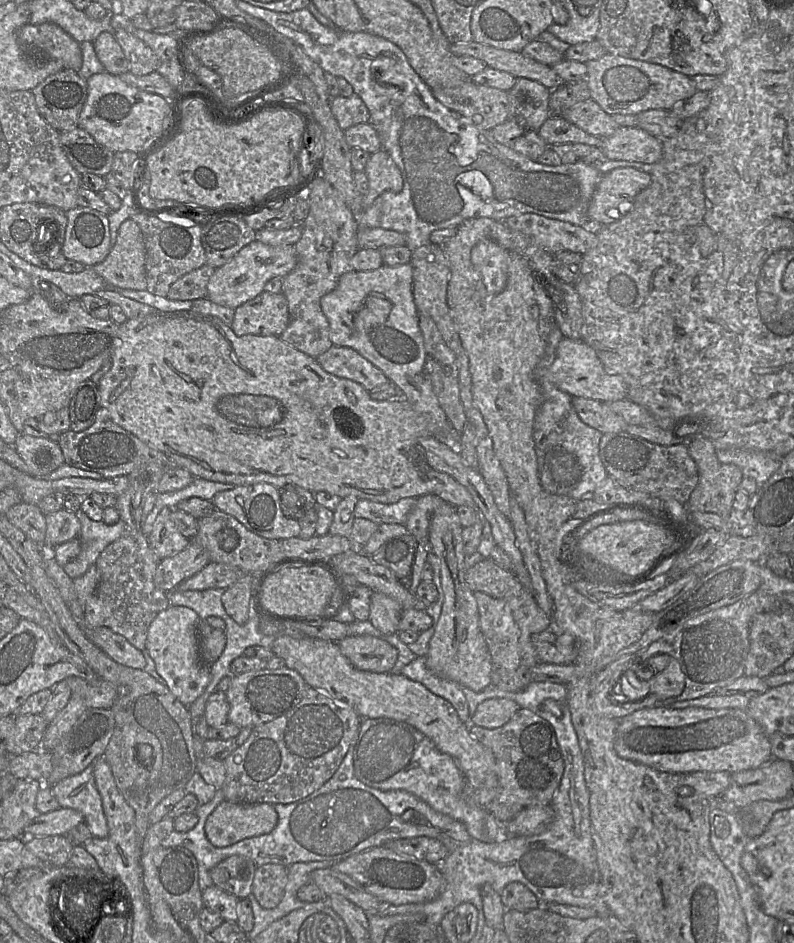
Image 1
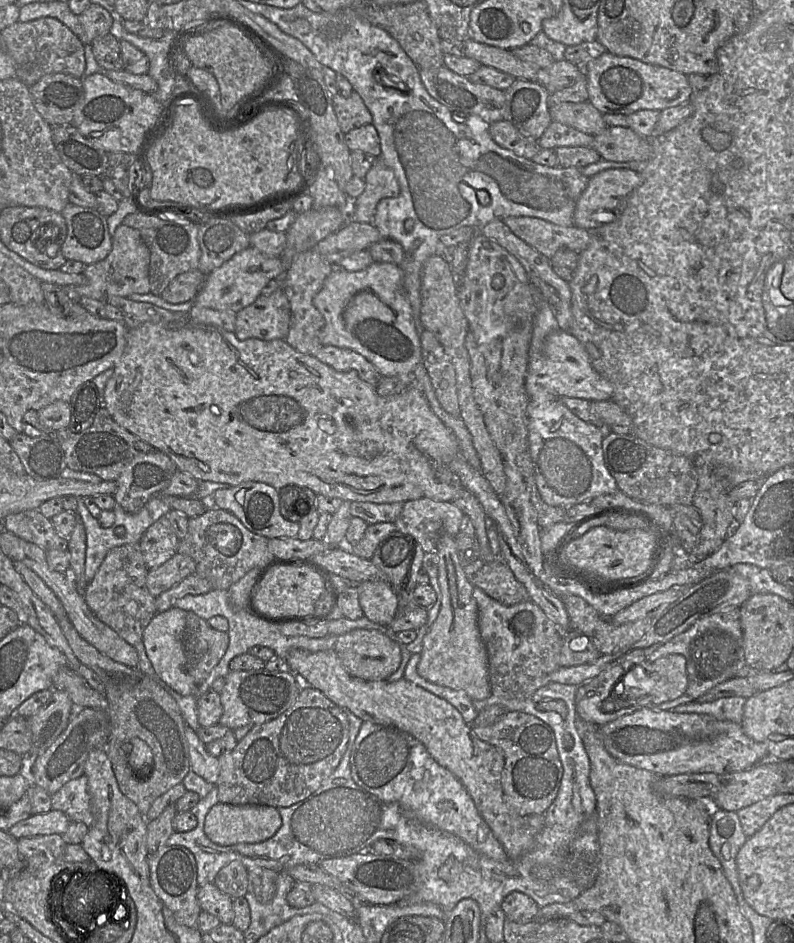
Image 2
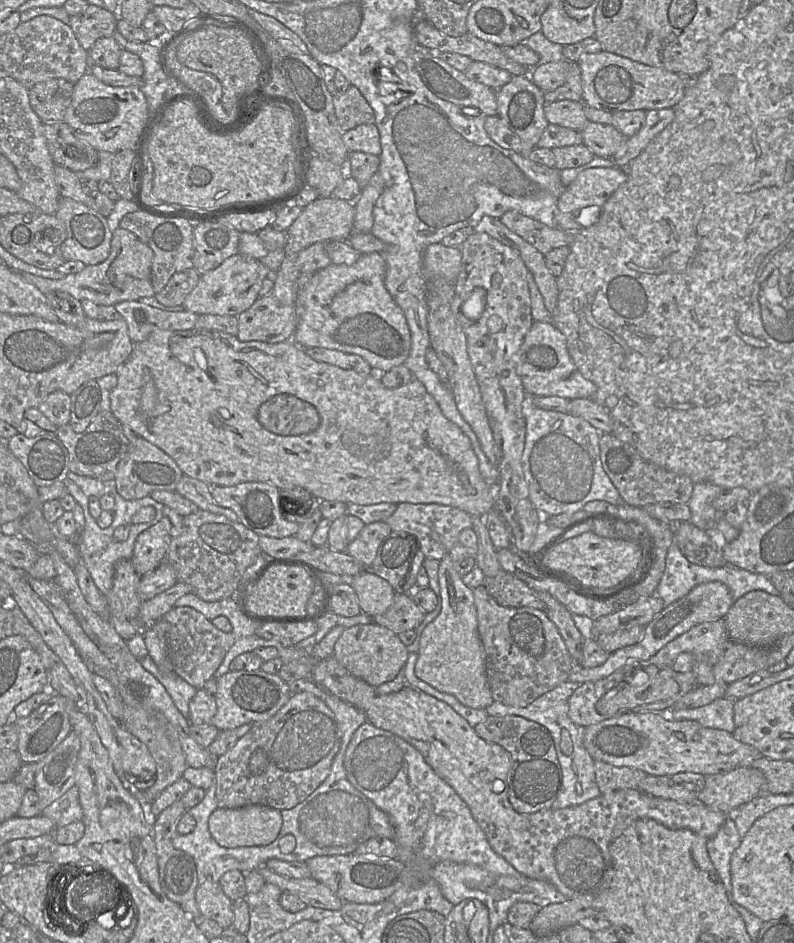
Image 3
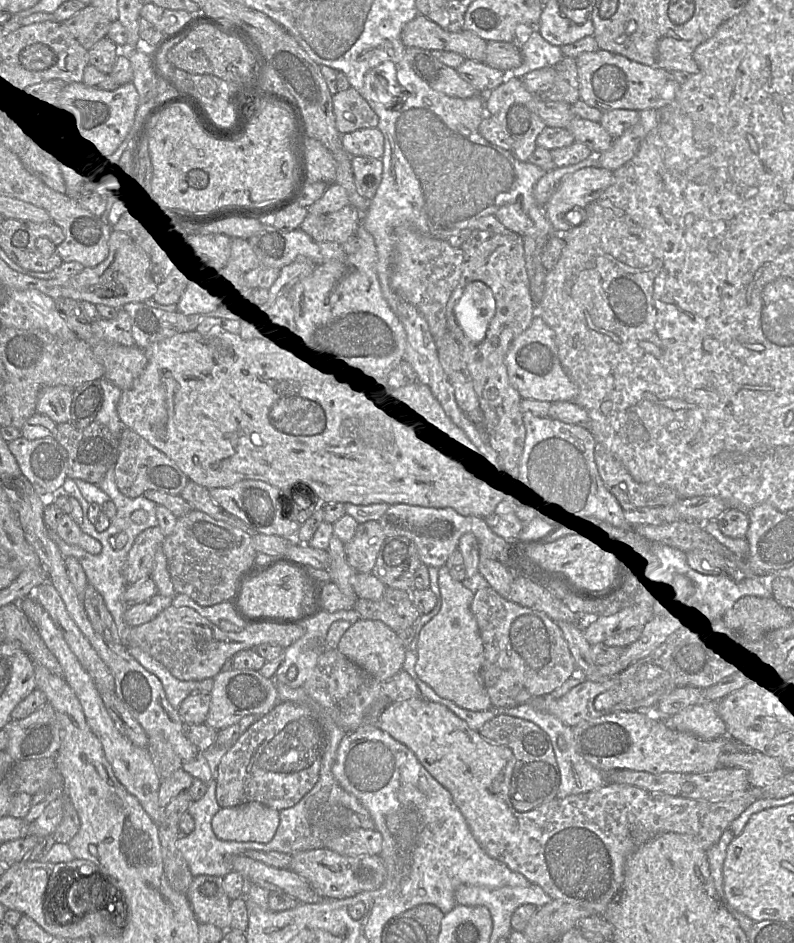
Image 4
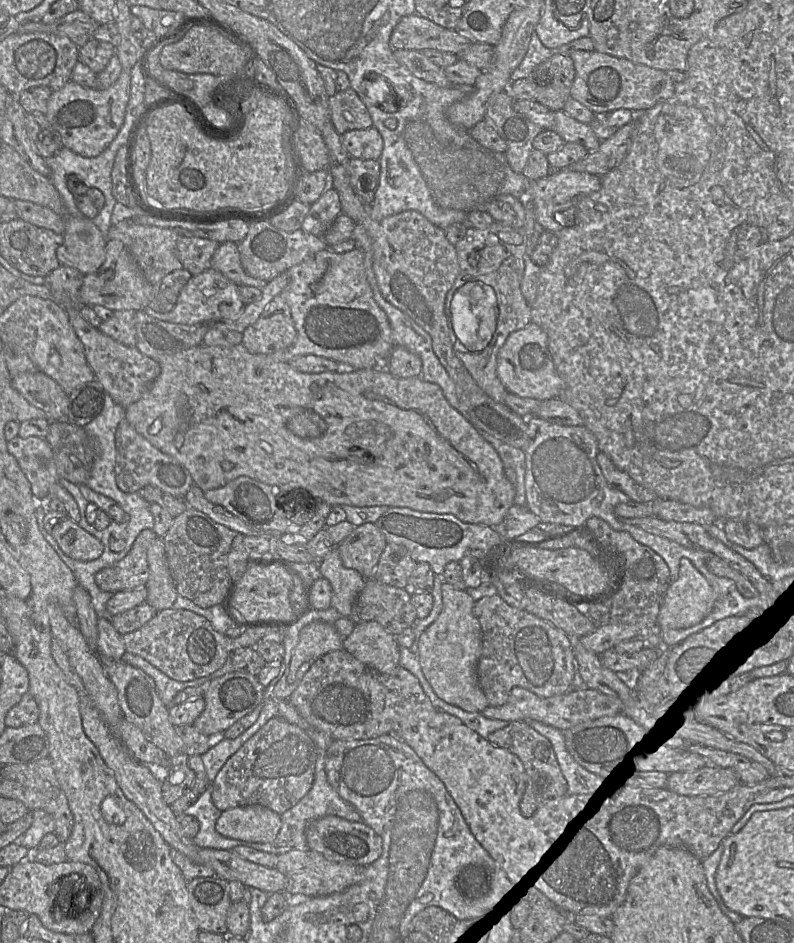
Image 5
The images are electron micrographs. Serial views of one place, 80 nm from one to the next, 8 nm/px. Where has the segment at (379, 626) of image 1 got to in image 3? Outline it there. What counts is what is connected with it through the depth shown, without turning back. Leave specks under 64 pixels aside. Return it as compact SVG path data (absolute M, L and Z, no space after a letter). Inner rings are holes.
M363 570L348 580L363 613L376 616L386 612L392 605L396 592L386 580L371 570Z

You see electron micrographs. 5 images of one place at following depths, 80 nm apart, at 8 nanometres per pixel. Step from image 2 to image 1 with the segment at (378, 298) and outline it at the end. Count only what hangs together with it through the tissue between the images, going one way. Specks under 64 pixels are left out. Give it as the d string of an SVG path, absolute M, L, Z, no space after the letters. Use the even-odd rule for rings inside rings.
M383 264L375 270L344 273L335 289L321 298L320 305L329 322L333 345L350 347L379 368L397 386L400 396L428 418L429 434L451 443L454 430L425 372L426 352L413 297L411 264Z

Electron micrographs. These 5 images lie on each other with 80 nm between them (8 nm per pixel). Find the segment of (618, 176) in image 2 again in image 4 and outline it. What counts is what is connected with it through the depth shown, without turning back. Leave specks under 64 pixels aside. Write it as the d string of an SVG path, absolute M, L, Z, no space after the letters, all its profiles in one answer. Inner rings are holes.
M586 167L565 176L543 205L554 232L565 232L579 226L585 220L585 207L597 199L613 180L613 172L601 167Z

